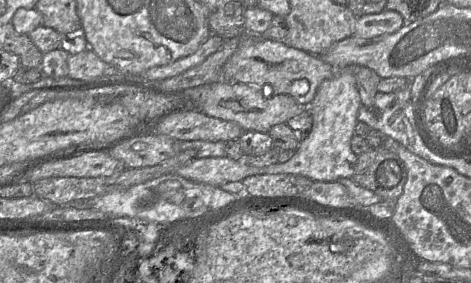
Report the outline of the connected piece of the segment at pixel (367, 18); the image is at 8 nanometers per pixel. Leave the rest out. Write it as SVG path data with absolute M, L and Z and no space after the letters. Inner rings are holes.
M383 10L377 14L368 14L357 18L354 35L361 38L373 38L391 34L404 25L404 19L397 11Z

